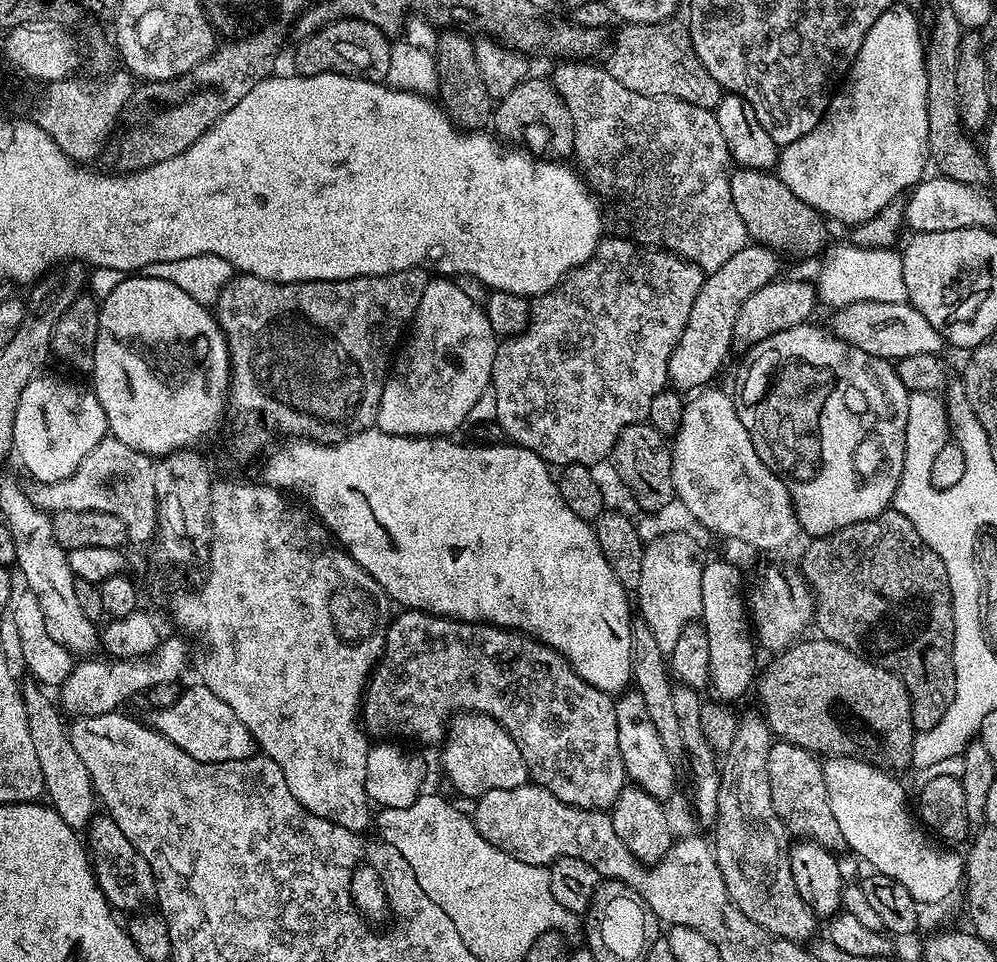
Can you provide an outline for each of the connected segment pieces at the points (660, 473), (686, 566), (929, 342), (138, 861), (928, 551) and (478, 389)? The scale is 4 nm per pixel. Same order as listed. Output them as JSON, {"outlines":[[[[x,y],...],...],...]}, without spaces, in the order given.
{"outlines":[[[[647,422],[631,424],[618,434],[610,453],[616,476],[632,491],[636,504],[648,512],[656,512],[676,500],[672,481],[672,450],[669,441]]],[[[664,532],[644,545],[642,582],[634,590],[640,595],[639,619],[654,634],[658,650],[670,654],[678,634],[703,613],[703,574],[705,561],[700,560],[700,544],[688,532]]],[[[858,301],[846,308],[848,333],[846,339],[858,350],[881,358],[899,358],[910,354],[940,354],[946,341],[920,311],[911,304],[884,301]]],[[[93,815],[92,821],[88,823],[86,829],[86,847],[94,878],[102,890],[102,894],[117,913],[132,914],[143,909],[147,905],[144,904],[147,900],[155,901],[156,879],[152,868],[146,862],[146,858],[142,858],[142,854],[138,854],[138,850],[130,842],[130,838],[126,838],[126,834],[122,834],[118,822],[114,822],[112,816]]],[[[895,510],[883,512],[869,520],[851,524],[828,536],[818,536],[807,542],[809,543],[808,549],[804,552],[804,561],[801,562],[799,571],[810,585],[810,591],[814,597],[814,624],[815,627],[820,627],[819,635],[825,640],[841,644],[842,647],[849,648],[852,652],[857,652],[860,656],[895,672],[906,686],[907,691],[912,688],[908,696],[916,696],[916,718],[912,721],[913,725],[920,730],[934,726],[954,700],[955,688],[952,684],[955,682],[955,667],[953,665],[948,668],[948,652],[944,652],[944,648],[928,648],[928,636],[924,636],[924,628],[916,628],[916,624],[924,624],[924,620],[928,620],[928,616],[940,616],[940,620],[944,620],[944,628],[948,628],[950,586],[947,585],[946,568],[940,555],[930,546],[926,546],[922,534],[918,530],[914,530],[914,522],[910,522],[910,518],[906,518],[906,514]]],[[[429,279],[426,291],[422,293],[422,302],[418,302],[416,319],[410,325],[406,343],[399,349],[388,378],[384,381],[380,402],[374,413],[375,427],[391,436],[444,438],[452,434],[455,428],[467,425],[474,402],[482,398],[482,394],[492,383],[492,367],[497,347],[498,337],[488,320],[487,311],[471,301],[455,279]]]]}

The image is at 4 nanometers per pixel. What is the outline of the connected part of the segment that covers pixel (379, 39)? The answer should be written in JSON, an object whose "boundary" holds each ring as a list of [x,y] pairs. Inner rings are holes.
{"boundary":[[[341,18],[325,24],[312,36],[303,37],[296,48],[295,71],[302,76],[317,76],[337,72],[343,76],[358,76],[365,80],[384,82],[390,70],[390,50],[393,41],[378,26],[351,18]]]}

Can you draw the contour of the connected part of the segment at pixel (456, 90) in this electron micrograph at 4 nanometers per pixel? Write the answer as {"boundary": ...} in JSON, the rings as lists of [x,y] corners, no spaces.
{"boundary":[[[444,30],[436,40],[434,55],[436,73],[440,79],[438,100],[449,120],[461,130],[484,130],[491,125],[494,111],[494,97],[482,82],[482,73],[476,61],[476,45],[465,33],[459,30]]]}

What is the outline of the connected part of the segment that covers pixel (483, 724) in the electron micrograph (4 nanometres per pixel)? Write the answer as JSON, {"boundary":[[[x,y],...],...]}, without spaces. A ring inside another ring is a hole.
{"boundary":[[[469,710],[453,715],[442,741],[443,748],[440,760],[444,763],[444,772],[449,782],[464,796],[478,798],[490,790],[514,790],[529,783],[528,767],[515,735],[493,716]]]}

